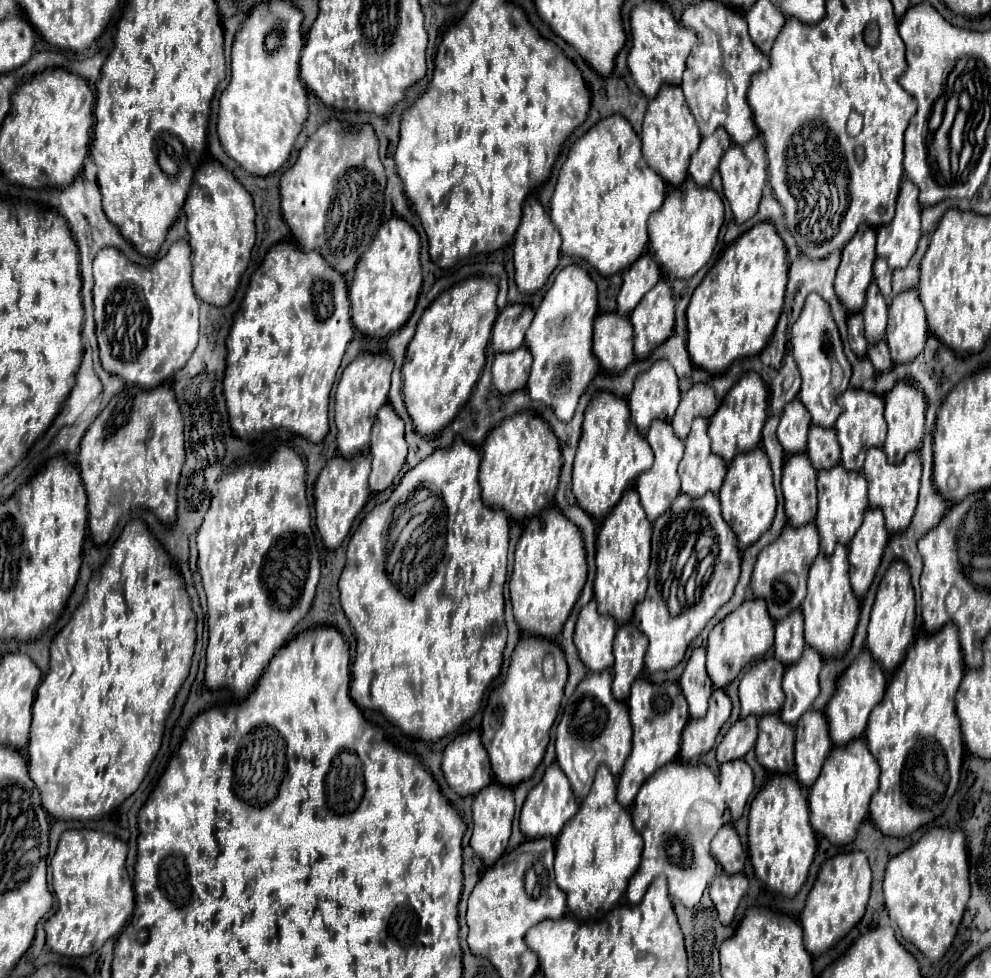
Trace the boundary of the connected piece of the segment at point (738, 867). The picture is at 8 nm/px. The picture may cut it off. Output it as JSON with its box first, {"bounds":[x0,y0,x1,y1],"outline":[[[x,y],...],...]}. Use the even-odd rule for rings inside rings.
{"bounds":[712,824,746,874],"outline":[[[724,824],[716,838],[712,840],[712,856],[722,864],[724,872],[728,874],[736,874],[736,872],[742,872],[744,868],[744,860],[746,860],[746,854],[742,850],[742,844],[740,844],[740,838],[734,830],[732,824]]]}

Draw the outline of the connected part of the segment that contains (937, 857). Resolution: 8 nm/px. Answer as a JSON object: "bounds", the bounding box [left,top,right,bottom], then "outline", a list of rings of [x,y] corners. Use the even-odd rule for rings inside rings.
{"bounds":[884,828,970,962],"outline":[[[930,828],[914,846],[896,854],[884,874],[884,906],[906,940],[910,940],[932,962],[950,948],[966,902],[970,898],[968,850],[960,828]]]}

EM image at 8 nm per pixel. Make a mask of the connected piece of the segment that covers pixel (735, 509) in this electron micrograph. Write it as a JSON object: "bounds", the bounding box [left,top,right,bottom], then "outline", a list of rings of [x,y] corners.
{"bounds":[718,448,776,550],"outline":[[[754,448],[752,452],[744,452],[736,456],[736,460],[732,460],[718,498],[722,504],[722,516],[736,534],[740,550],[754,544],[770,528],[776,512],[776,492],[772,484],[768,456],[764,456],[762,448]]]}

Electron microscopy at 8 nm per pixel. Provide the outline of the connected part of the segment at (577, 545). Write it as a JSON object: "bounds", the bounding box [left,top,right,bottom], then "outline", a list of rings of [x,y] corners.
{"bounds":[508,508,586,638],"outline":[[[546,508],[528,522],[516,544],[514,570],[508,586],[516,622],[534,636],[556,638],[572,612],[572,606],[580,598],[584,582],[586,552],[580,530],[558,508]]]}

